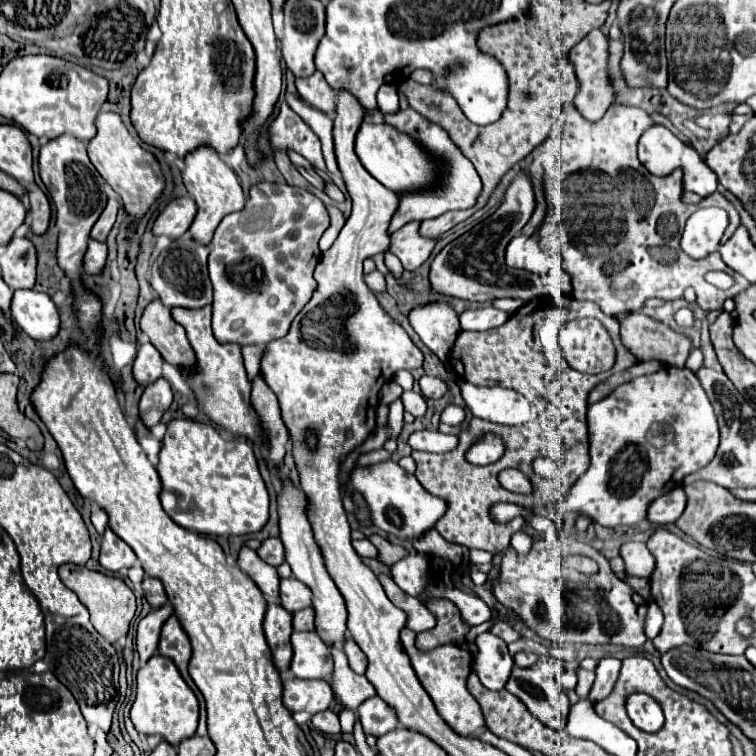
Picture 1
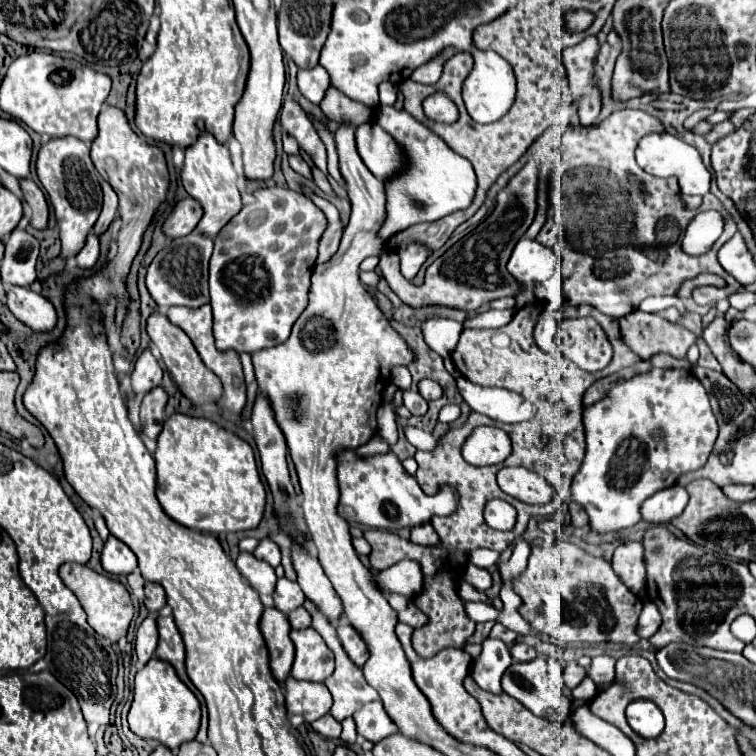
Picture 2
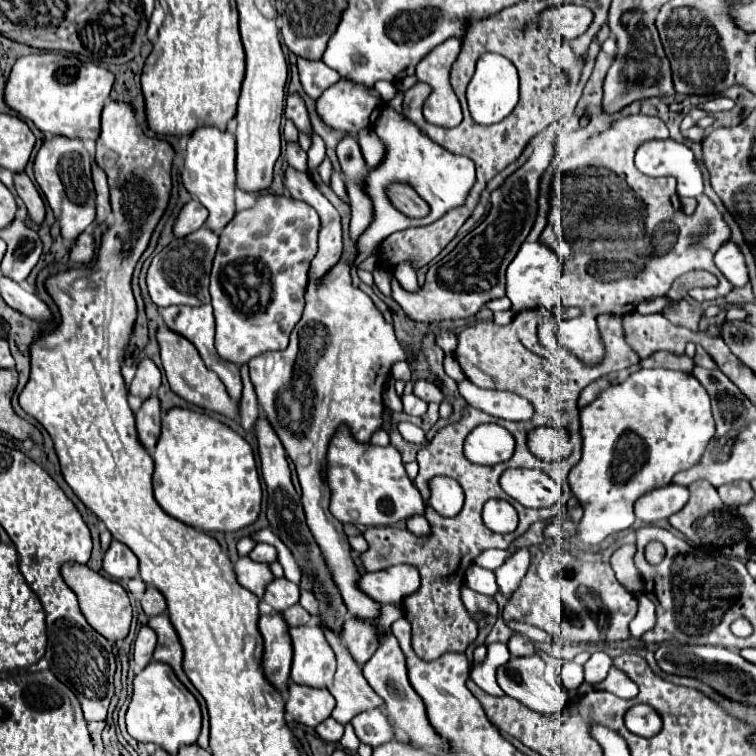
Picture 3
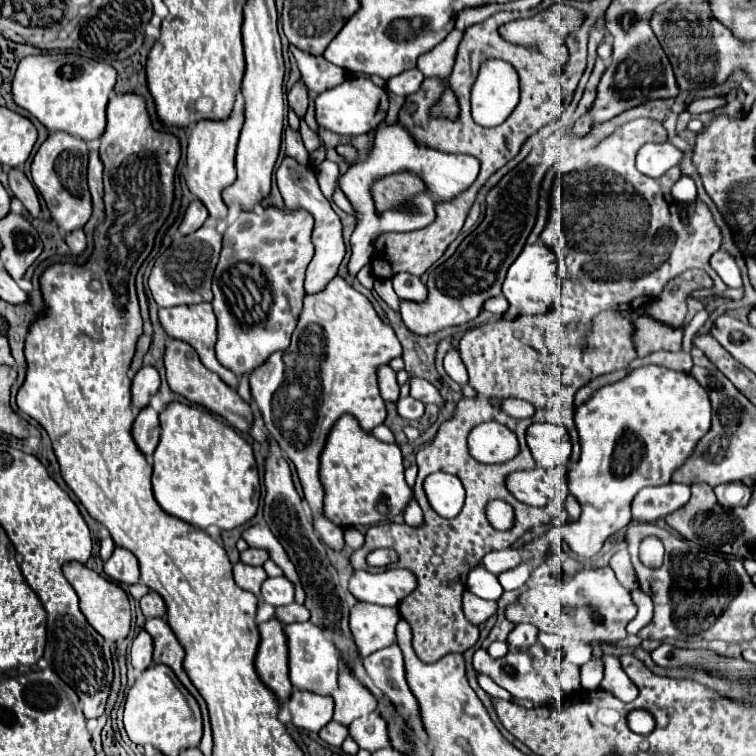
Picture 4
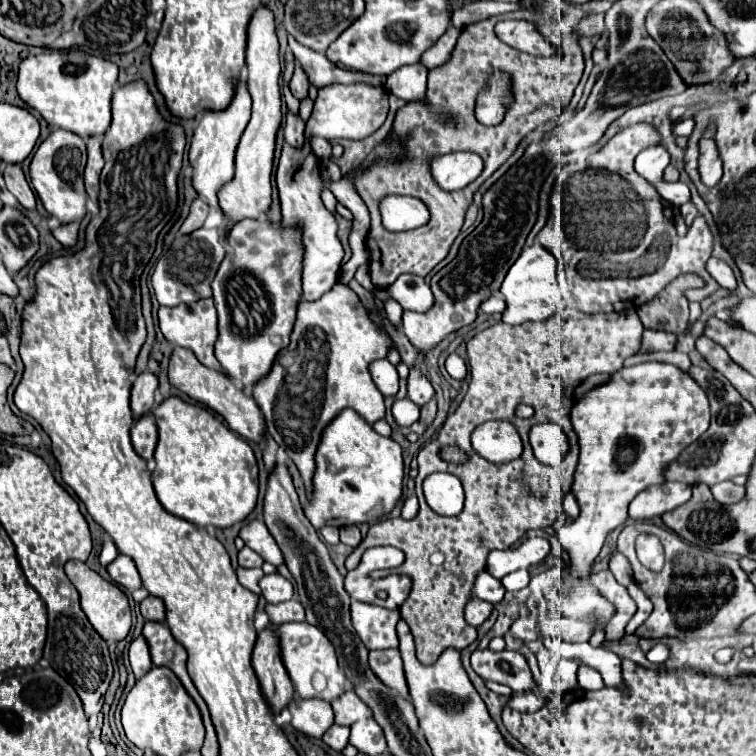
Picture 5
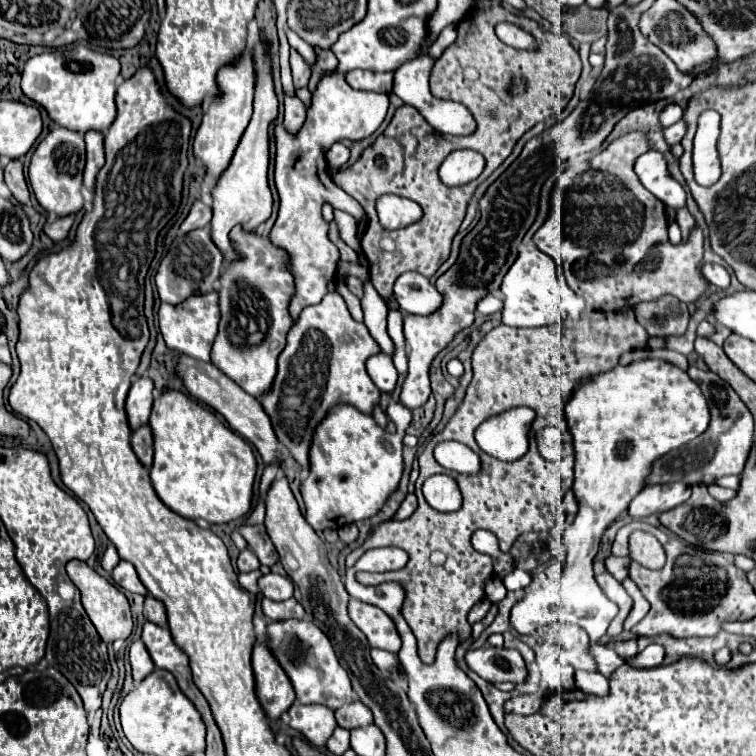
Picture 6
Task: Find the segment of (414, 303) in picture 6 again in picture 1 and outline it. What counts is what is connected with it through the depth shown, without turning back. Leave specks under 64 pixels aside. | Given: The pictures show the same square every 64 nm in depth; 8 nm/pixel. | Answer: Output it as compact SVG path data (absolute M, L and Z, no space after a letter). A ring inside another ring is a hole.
M408 222L390 236L390 252L396 254L404 270L416 270L432 252L434 240L418 234L420 222Z

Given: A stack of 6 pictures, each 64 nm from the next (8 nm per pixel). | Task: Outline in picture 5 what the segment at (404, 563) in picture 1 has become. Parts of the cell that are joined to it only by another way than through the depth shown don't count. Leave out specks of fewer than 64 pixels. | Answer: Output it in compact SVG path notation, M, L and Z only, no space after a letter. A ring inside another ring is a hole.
M382 546L382 548L368 548L362 556L362 560L368 560L368 566L372 570L388 570L396 568L404 562L404 554L398 548L392 546ZM360 562L356 570L346 574L346 590L350 598L366 604L386 606L389 610L398 609L402 605L410 588L412 580L408 580L408 576L388 574L384 578L370 578L364 562Z

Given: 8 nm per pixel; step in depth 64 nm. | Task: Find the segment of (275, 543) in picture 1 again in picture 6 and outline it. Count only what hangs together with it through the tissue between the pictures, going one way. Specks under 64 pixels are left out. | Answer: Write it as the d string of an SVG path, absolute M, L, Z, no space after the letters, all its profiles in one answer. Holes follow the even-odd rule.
M250 548L242 550L240 556L238 556L238 570L240 572L252 572L252 570L258 570L258 568L260 568L260 560L256 558L256 554Z

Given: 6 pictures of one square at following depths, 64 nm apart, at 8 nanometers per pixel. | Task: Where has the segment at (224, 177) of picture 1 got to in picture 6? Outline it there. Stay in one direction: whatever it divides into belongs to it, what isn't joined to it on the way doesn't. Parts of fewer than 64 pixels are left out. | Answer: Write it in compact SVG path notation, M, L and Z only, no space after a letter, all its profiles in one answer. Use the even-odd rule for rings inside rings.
M246 50L234 64L220 70L218 84L222 88L222 96L212 100L208 110L202 116L200 128L194 136L194 158L200 160L206 168L206 174L218 180L218 176L224 174L228 168L232 154L240 142L240 136L244 134L250 116L252 116L252 100L254 100L254 64L252 64L252 52Z

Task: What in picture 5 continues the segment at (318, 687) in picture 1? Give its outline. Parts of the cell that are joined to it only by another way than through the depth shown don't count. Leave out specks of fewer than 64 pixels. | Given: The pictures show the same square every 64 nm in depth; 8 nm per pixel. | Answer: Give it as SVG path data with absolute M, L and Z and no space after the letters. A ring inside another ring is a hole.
M294 696L288 710L292 712L292 726L314 738L320 738L334 724L332 706L326 700L300 700L300 696Z

